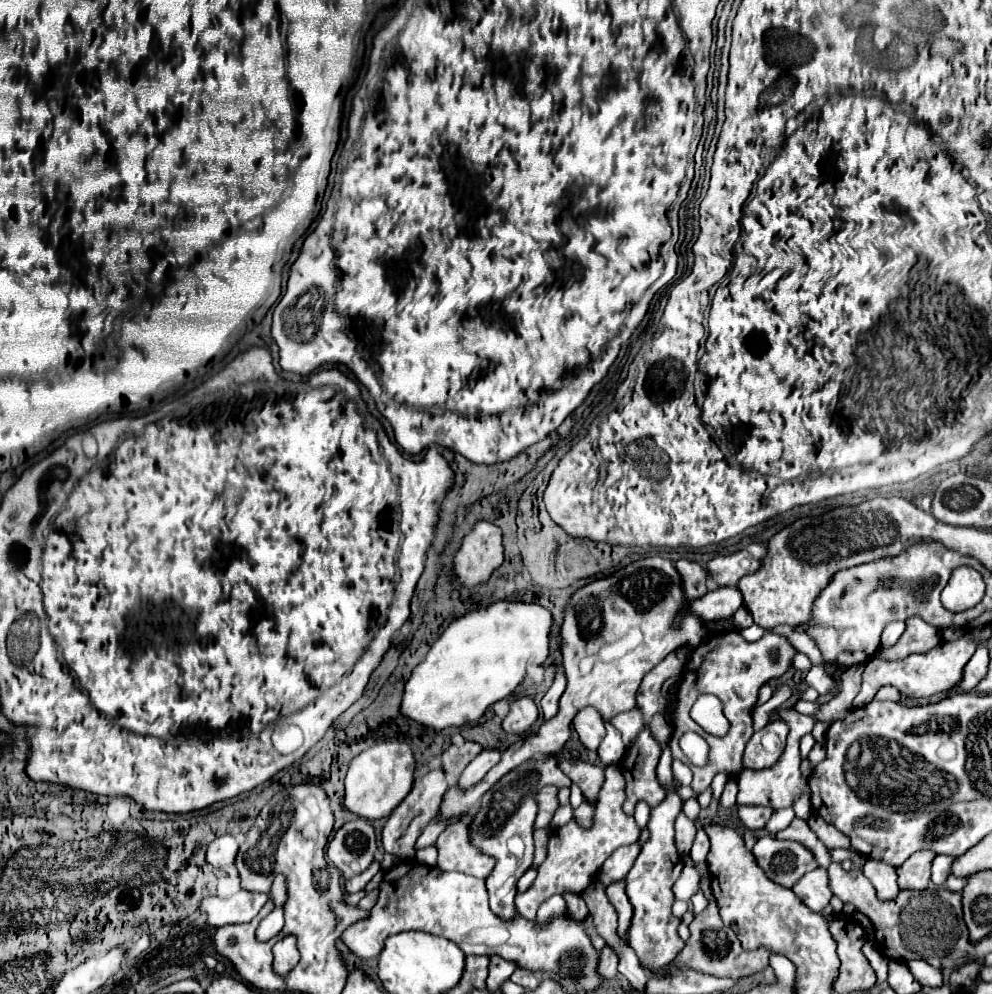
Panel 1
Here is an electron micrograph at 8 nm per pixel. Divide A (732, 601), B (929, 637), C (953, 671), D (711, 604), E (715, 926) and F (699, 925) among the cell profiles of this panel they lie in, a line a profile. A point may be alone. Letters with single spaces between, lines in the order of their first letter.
A D
B
C
E F

